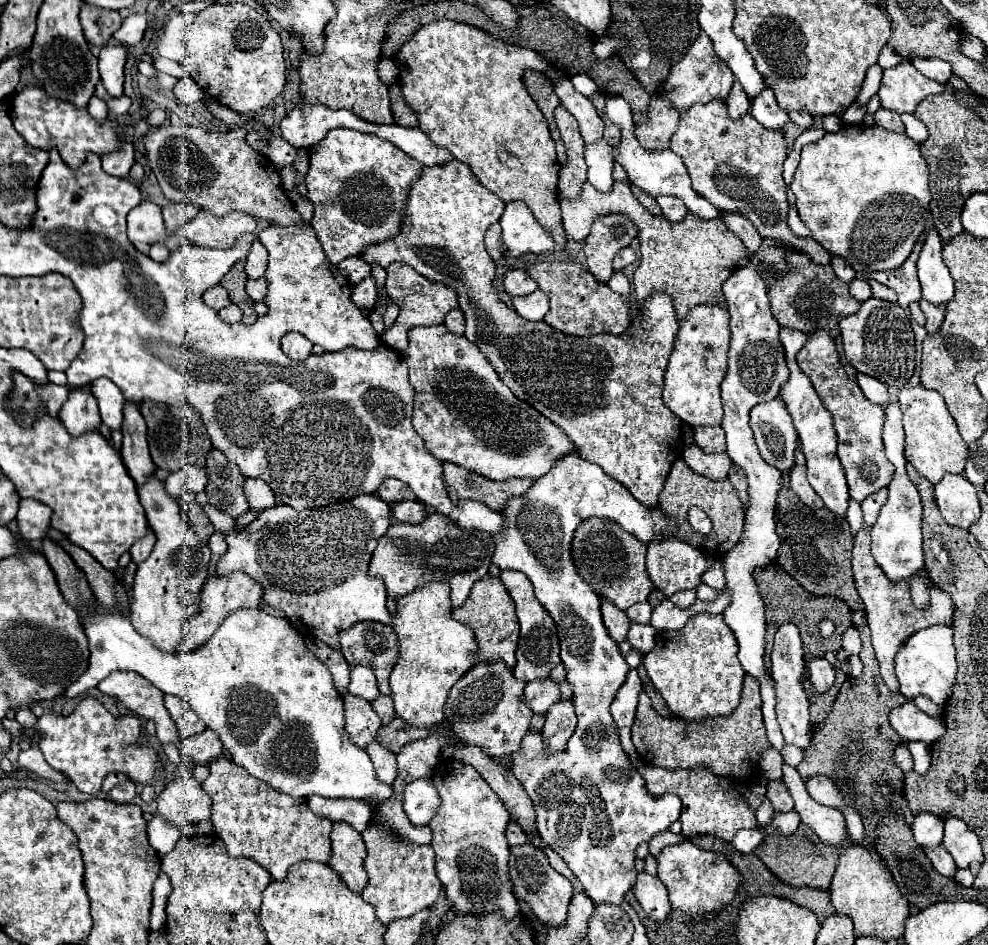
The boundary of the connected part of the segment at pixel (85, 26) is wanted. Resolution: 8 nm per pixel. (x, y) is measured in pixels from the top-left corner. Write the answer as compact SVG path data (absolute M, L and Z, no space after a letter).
M84 4L80 10L80 24L86 40L92 46L102 48L110 42L112 34L120 28L122 18L118 12L106 12L102 8L90 8L88 4Z

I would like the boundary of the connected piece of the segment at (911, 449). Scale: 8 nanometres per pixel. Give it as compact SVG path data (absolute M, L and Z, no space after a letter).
M922 386L902 388L898 394L898 402L904 414L904 430L906 430L906 460L918 470L920 476L936 484L944 474L962 474L966 466L968 446L964 444L954 418L950 416L944 398Z

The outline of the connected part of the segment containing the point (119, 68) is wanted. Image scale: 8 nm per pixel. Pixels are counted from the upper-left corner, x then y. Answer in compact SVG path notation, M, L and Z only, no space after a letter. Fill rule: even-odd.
M108 44L106 48L100 50L100 76L102 76L102 84L104 88L108 90L108 94L112 98L120 98L124 96L124 64L126 64L126 58L128 58L128 48L124 46L114 46L114 44Z

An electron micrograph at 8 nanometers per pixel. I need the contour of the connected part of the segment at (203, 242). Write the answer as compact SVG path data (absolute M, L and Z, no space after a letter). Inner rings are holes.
M200 210L194 220L180 227L179 233L190 242L206 248L232 248L240 236L254 232L256 220L242 212L232 212L222 218L210 210Z

